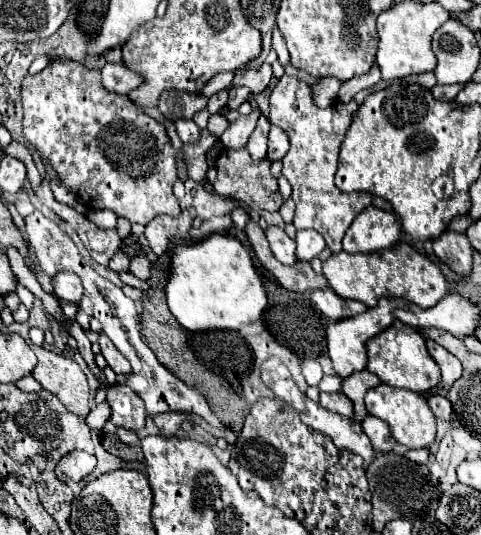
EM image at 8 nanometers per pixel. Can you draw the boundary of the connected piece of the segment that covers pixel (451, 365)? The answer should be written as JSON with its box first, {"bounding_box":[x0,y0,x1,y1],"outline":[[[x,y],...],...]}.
{"bounding_box":[426,339,462,387],"outline":[[[426,339],[426,347],[442,371],[442,379],[440,379],[442,385],[452,387],[454,381],[458,381],[462,377],[462,363],[452,353],[448,353],[444,347],[436,345],[436,341],[432,341],[432,339]]]}

